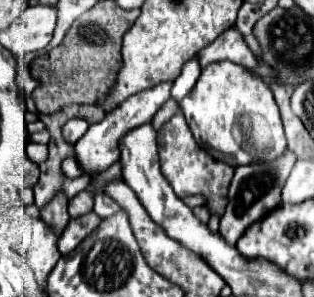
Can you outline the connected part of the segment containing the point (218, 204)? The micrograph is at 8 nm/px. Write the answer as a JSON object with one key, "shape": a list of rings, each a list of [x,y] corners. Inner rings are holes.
{"shape":[[[178,112],[174,114],[158,132],[158,152],[160,152],[160,166],[162,166],[162,174],[164,178],[170,182],[170,186],[174,188],[174,194],[178,198],[186,198],[186,196],[194,196],[200,194],[206,198],[206,206],[210,208],[210,214],[218,214],[222,216],[228,204],[228,186],[232,180],[232,172],[234,168],[226,162],[214,160],[192,136],[184,114]]]}

